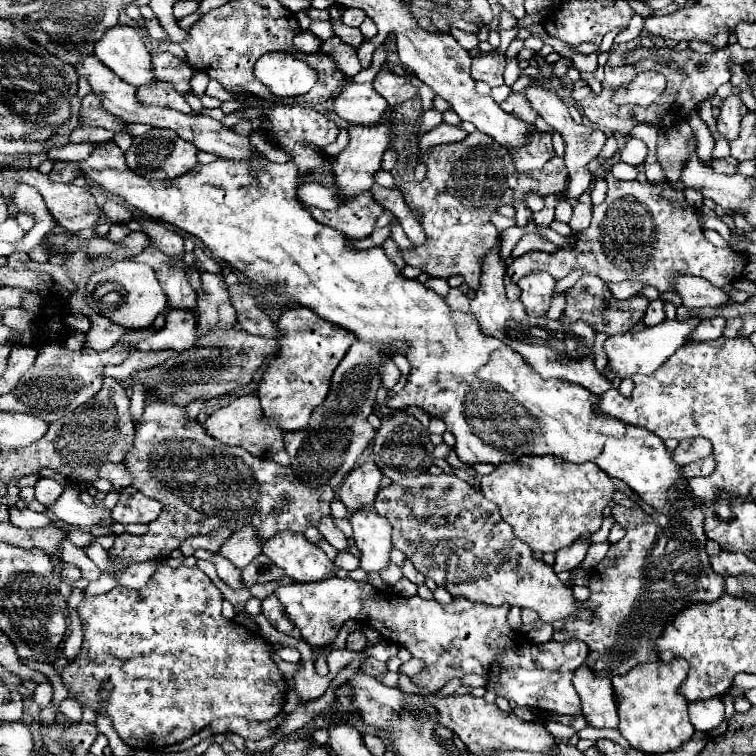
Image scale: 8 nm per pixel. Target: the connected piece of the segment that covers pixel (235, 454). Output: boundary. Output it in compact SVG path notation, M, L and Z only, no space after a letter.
M145 405L139 429L135 431L135 445L131 453L127 453L125 465L133 475L133 487L145 493L147 497L157 499L163 505L161 515L153 523L149 523L149 531L145 535L141 537L119 535L115 539L111 551L129 561L149 561L169 557L171 551L179 549L179 545L187 537L207 535L219 527L239 531L245 525L253 525L257 537L263 543L281 531L305 533L307 527L311 525L317 527L319 521L329 515L329 503L335 497L331 487L309 489L301 485L289 467L283 467L269 459L255 457L241 447L229 447L207 437L207 433L203 433L203 427L197 421L187 423L185 409L179 409L175 405Z

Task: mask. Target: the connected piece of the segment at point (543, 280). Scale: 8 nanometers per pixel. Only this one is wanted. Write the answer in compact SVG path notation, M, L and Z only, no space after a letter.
M537 273L537 275L525 277L517 285L521 289L521 303L525 305L527 315L543 317L555 293L555 279L547 273Z

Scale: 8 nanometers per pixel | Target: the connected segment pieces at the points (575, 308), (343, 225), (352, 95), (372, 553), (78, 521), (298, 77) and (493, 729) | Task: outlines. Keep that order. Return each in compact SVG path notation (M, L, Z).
M587 273L583 279L579 279L569 291L567 291L567 303L565 303L565 311L561 321L587 321L591 327L595 327L601 333L607 335L621 335L627 333L631 325L639 323L643 319L643 313L647 309L649 301L645 297L631 297L625 301L619 301L611 295L611 291L607 289L607 285L595 277L593 273Z
M369 191L351 197L345 205L341 205L341 209L335 209L335 211L311 209L311 215L315 221L347 233L349 239L369 237L381 213L383 213L383 207L375 203Z
M349 83L333 103L335 113L355 125L377 125L389 109L371 83Z
M361 509L351 517L355 545L361 551L361 569L363 571L381 571L389 565L391 543L391 525L387 519L379 517L373 509Z
M71 485L65 487L63 495L57 499L53 507L53 513L57 515L57 519L71 527L79 527L79 529L103 525L107 521L105 507L101 503L87 507L77 499L77 495L79 495L77 487L71 487Z
M285 51L265 53L255 65L255 75L277 97L303 95L317 83L317 71Z
M399 673L397 689L405 695L419 695L423 701L433 705L437 711L437 721L443 727L449 727L469 749L475 749L475 753L491 753L491 749L519 749L519 751L541 751L541 753L555 755L553 753L555 739L547 733L543 725L523 721L517 715L501 711L495 703L487 703L481 697L473 697L473 695L441 697L437 695L437 691L427 691L427 689L417 687L411 677L401 675L401 673Z

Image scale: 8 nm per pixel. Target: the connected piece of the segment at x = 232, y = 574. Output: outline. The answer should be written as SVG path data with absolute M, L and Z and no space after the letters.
M215 555L211 563L215 565L217 575L223 579L223 583L229 585L232 589L245 588L245 585L243 585L243 581L241 579L241 571L237 571L237 569L233 567L233 564L229 560L225 559L225 557Z

